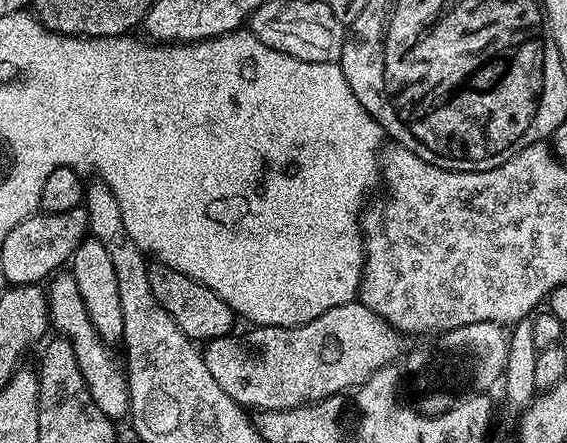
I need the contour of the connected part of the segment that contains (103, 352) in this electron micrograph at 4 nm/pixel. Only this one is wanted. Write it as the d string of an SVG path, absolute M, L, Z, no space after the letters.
M60 270L54 273L45 291L50 327L73 346L73 354L77 354L77 364L81 366L81 378L85 378L85 386L89 386L89 394L93 394L93 402L97 402L101 414L105 414L113 422L119 422L122 416L124 419L128 415L131 406L127 374L122 363L114 364L111 361L112 349L103 343L97 330L93 330L93 322L89 322L85 302L81 302L81 294L77 291L77 282L73 282L71 271Z

